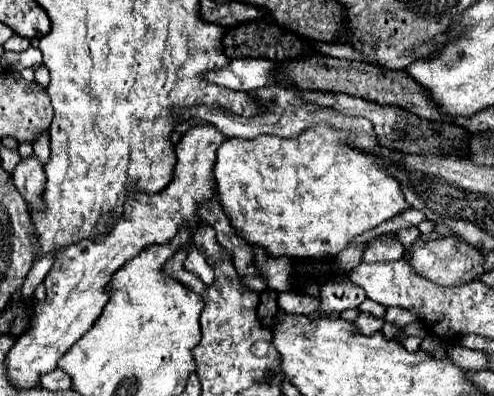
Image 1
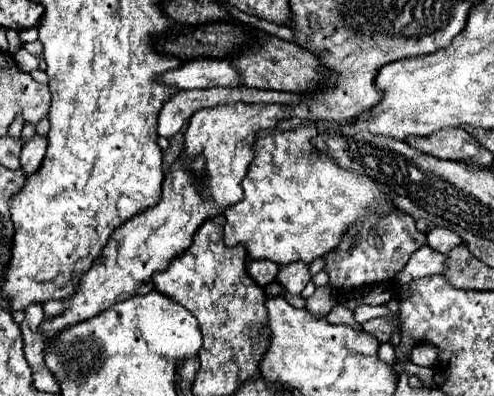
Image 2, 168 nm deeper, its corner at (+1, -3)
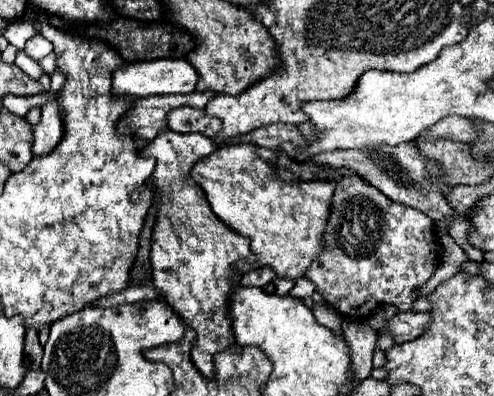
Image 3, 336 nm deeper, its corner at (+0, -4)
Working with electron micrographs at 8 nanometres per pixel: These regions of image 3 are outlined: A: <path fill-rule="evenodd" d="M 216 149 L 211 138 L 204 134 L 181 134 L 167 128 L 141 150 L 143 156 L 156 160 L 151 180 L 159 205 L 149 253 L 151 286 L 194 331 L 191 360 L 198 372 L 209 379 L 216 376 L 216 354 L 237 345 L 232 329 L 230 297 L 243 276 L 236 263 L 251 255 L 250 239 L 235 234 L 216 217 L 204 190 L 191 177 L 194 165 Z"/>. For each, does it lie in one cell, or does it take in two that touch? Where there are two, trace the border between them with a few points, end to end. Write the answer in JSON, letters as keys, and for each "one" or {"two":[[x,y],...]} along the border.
{"A":"one"}

